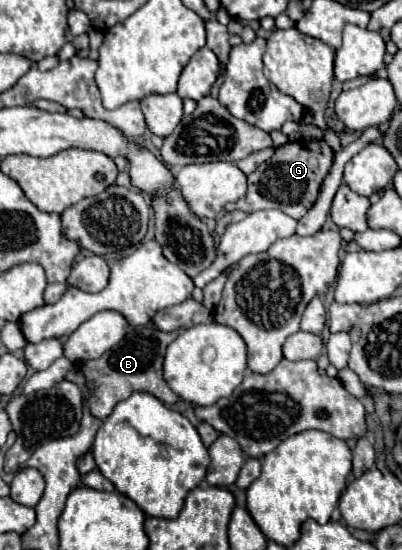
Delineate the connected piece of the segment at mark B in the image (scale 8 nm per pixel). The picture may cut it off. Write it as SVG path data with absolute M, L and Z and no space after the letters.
M154 325L146 327L134 327L114 349L106 351L98 359L90 359L86 363L80 363L80 371L86 377L86 397L88 397L88 409L94 417L106 419L114 405L122 399L126 399L132 391L146 391L160 399L166 405L174 405L178 401L178 395L168 387L162 375L162 363L166 355L166 347L178 337L176 331L164 333L158 331Z

